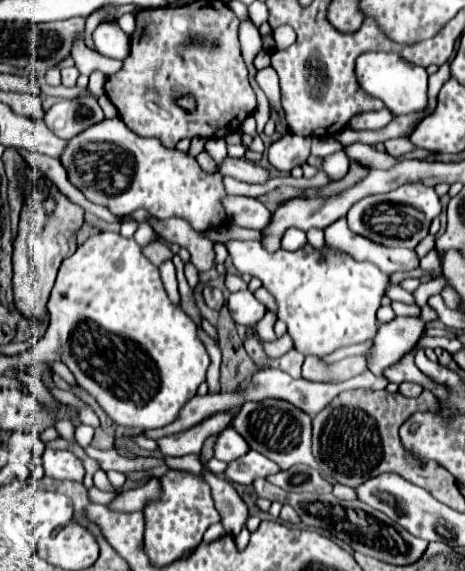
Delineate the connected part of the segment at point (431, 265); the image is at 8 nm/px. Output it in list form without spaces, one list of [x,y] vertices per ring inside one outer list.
[[[431,249],[431,251],[421,259],[421,263],[419,263],[421,269],[431,271],[435,277],[441,273],[441,271],[439,271],[439,265],[441,265],[441,263],[439,263],[439,257],[437,257],[437,251],[435,251],[435,249]]]

